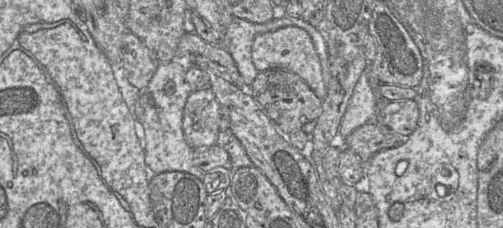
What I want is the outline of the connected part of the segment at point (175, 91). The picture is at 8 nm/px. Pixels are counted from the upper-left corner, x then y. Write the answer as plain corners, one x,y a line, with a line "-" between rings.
177,61
160,63
147,87
140,92
140,103
143,106
145,139
145,162
148,168
156,173
171,171
186,172
203,181
206,172
194,165
194,151
185,139
183,130
183,113
188,97
192,93
185,81
190,67

